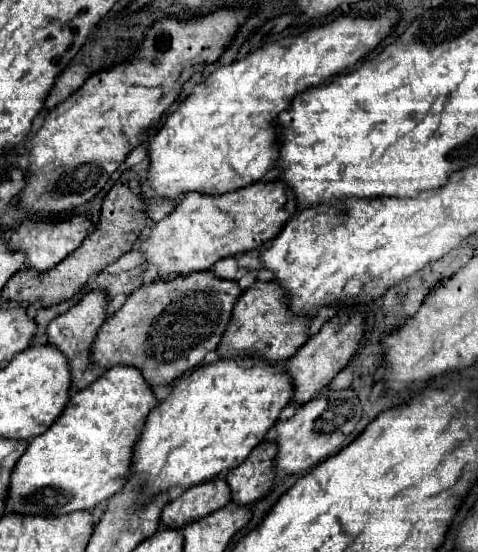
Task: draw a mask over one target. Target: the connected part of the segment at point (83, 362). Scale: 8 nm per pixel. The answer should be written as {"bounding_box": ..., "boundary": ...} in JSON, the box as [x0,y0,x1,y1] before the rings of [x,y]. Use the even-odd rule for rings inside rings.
{"bounding_box":[47,291,107,389],"boundary":[[[91,291],[87,293],[77,305],[73,305],[67,313],[55,317],[49,325],[47,325],[47,339],[49,339],[49,345],[57,347],[69,361],[69,371],[71,371],[71,387],[73,389],[83,389],[87,387],[89,383],[93,383],[99,375],[99,371],[95,371],[95,365],[89,361],[89,347],[99,331],[99,327],[103,325],[105,321],[105,305],[107,305],[107,299],[105,299],[105,293],[101,291]]]}

